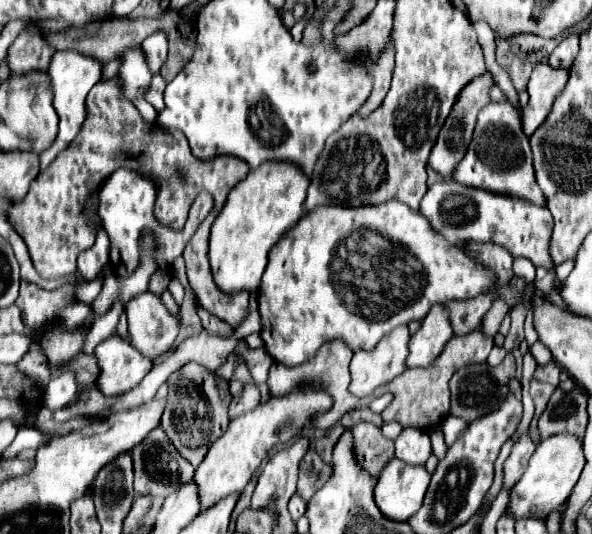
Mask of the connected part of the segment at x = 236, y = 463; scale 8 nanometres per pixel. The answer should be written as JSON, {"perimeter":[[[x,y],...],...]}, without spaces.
{"perimeter":[[[313,386],[313,390],[301,388],[283,398],[269,398],[265,404],[259,404],[257,410],[231,420],[227,432],[209,448],[207,456],[195,470],[201,512],[215,506],[229,494],[243,492],[255,470],[267,458],[267,452],[273,448],[273,444],[289,440],[299,428],[303,428],[309,422],[309,416],[313,412],[323,412],[325,408],[329,408],[329,404],[329,396],[319,386]]]}

